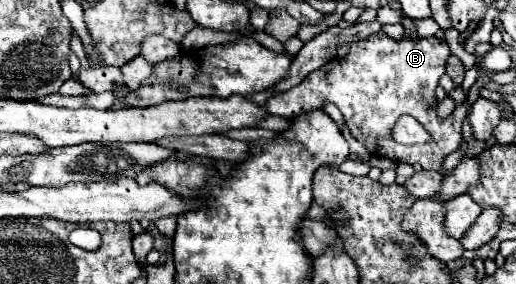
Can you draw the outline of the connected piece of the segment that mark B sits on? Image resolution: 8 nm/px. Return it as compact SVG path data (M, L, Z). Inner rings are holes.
M377 32L367 40L353 42L345 58L327 62L319 70L311 72L299 86L271 96L267 102L269 114L295 118L313 108L323 108L325 102L333 102L343 112L351 134L369 150L371 156L383 156L407 164L419 162L423 170L441 170L443 160L463 144L461 126L469 110L469 104L461 104L447 120L441 120L435 114L435 88L439 78L445 74L445 62L449 56L451 50L447 42L437 40L435 36L413 38L405 32L401 40L395 40L383 32ZM403 114L411 114L417 122L421 122L433 142L421 146L397 144L391 138L391 128Z

